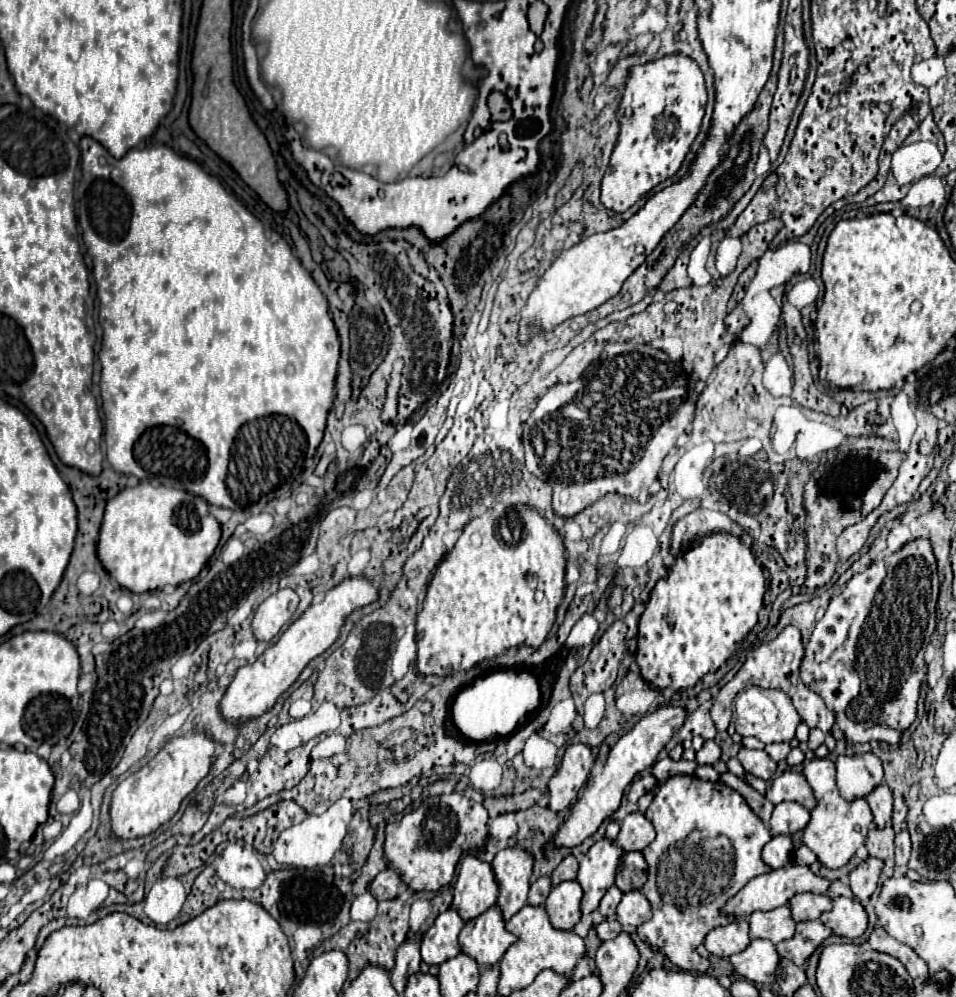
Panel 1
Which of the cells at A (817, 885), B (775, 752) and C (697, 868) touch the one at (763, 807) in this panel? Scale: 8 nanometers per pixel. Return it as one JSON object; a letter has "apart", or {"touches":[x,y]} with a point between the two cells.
{"A":"apart","B":"apart","C":{"touches":[745,802]}}

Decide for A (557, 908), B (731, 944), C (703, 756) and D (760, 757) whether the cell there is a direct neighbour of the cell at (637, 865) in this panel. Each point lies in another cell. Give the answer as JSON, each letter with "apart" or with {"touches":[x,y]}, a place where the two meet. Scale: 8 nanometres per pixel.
{"A":"apart","B":"apart","C":"apart","D":"apart"}

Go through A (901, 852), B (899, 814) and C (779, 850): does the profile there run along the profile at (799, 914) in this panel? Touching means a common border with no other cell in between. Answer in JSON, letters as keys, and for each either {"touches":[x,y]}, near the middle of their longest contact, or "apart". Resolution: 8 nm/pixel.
{"A":"apart","B":"apart","C":"apart"}

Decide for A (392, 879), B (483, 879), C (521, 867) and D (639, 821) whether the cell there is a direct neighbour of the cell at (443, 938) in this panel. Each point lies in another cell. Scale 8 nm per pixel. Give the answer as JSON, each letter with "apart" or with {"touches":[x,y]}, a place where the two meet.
{"A":"apart","B":{"touches":[458,914]},"C":"apart","D":"apart"}

